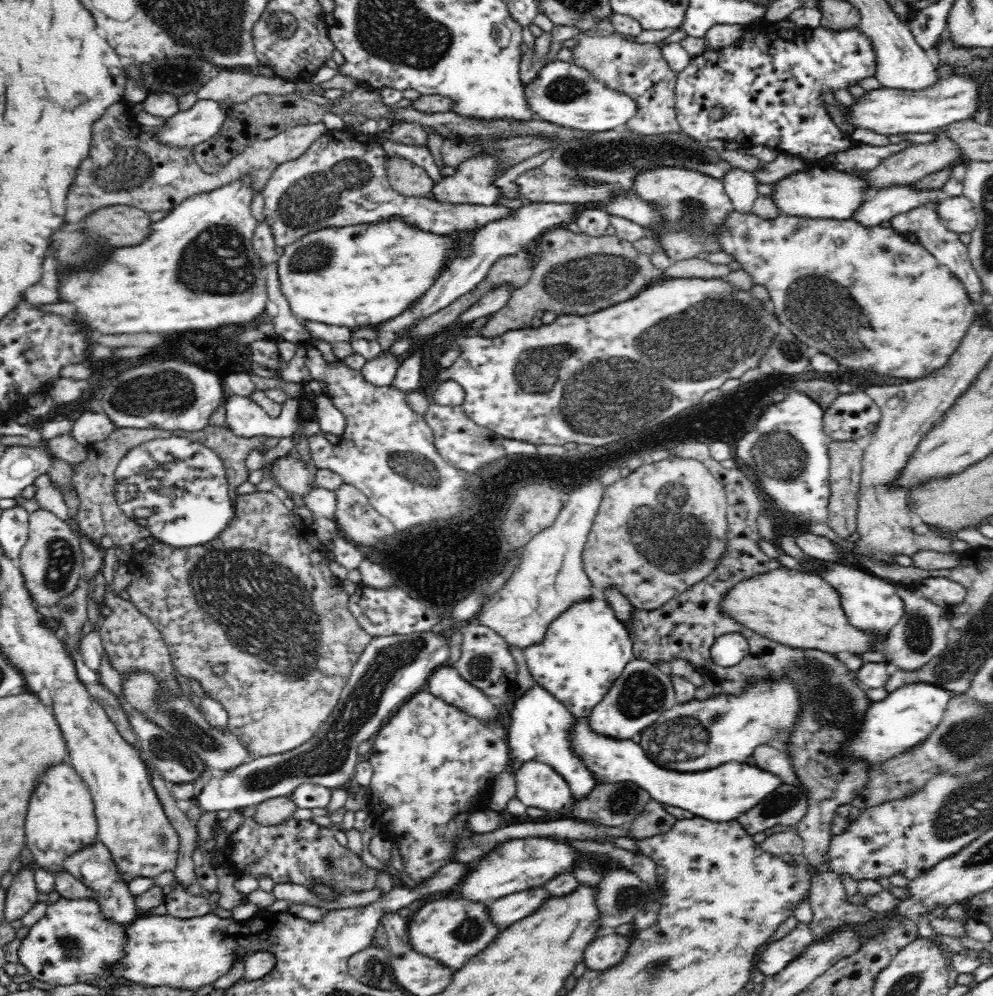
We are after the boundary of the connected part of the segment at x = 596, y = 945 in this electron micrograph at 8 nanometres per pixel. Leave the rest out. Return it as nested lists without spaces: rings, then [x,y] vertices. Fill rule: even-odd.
[[[602,933],[583,952],[586,970],[605,971],[616,966],[626,956],[631,941],[632,937]]]

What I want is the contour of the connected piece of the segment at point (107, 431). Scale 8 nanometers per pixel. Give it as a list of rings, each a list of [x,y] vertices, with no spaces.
[[[90,410],[73,422],[70,434],[78,443],[88,446],[90,443],[106,440],[115,429],[110,418],[103,412],[95,413]]]

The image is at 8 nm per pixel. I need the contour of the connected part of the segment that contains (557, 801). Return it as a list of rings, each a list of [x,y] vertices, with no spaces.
[[[524,762],[520,769],[514,772],[514,782],[516,783],[516,797],[527,807],[534,806],[534,808],[558,812],[562,806],[566,806],[566,802],[571,797],[570,787],[564,777],[542,762]]]

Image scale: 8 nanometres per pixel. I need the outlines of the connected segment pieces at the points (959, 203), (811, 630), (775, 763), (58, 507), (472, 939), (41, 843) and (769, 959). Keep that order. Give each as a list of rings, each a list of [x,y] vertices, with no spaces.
[[[964,195],[942,198],[938,203],[939,217],[949,231],[960,235],[971,234],[977,225],[977,214],[970,200]]]
[[[780,566],[774,567],[764,574],[744,578],[742,582],[734,584],[720,598],[718,611],[720,611],[720,615],[724,615],[725,618],[732,618],[755,634],[794,649],[806,650],[810,648],[812,650],[814,648],[814,650],[822,650],[822,652],[834,655],[858,655],[863,652],[871,652],[871,638],[851,626],[849,619],[844,615],[838,591],[814,572],[790,570]]]
[[[762,745],[754,750],[753,758],[756,761],[757,767],[779,776],[784,783],[792,785],[798,782],[791,764],[791,758],[787,752],[772,746]]]
[[[48,473],[38,476],[32,485],[34,486],[33,498],[38,503],[38,508],[54,513],[62,521],[69,520],[68,506],[64,495],[50,479]]]
[[[436,900],[427,903],[408,918],[408,943],[410,947],[452,970],[462,968],[472,956],[484,950],[500,932],[488,917],[487,905],[468,900]]]
[[[68,764],[50,766],[30,796],[26,816],[26,842],[38,867],[61,872],[62,862],[86,844],[97,840],[97,818],[91,792],[83,778]]]
[[[798,922],[796,926],[780,940],[768,942],[757,953],[759,972],[766,977],[778,974],[786,968],[786,964],[796,958],[810,942],[814,935],[809,922]]]

